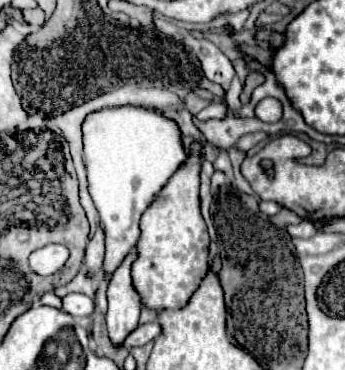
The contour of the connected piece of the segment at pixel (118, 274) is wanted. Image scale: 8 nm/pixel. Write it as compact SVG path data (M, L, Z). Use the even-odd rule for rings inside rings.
M128 254L128 260L114 272L112 280L108 282L108 312L106 312L106 328L110 342L114 346L124 346L126 336L136 330L138 316L140 316L140 296L132 288L132 266L134 254Z

